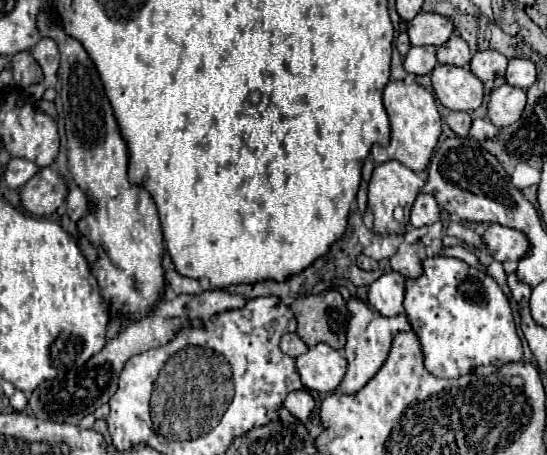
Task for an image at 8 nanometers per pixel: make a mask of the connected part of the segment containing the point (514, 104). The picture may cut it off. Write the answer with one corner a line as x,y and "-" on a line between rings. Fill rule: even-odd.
500,86
492,90
488,100
488,120
496,128
510,126
522,116
522,110
526,106
526,92
514,86

